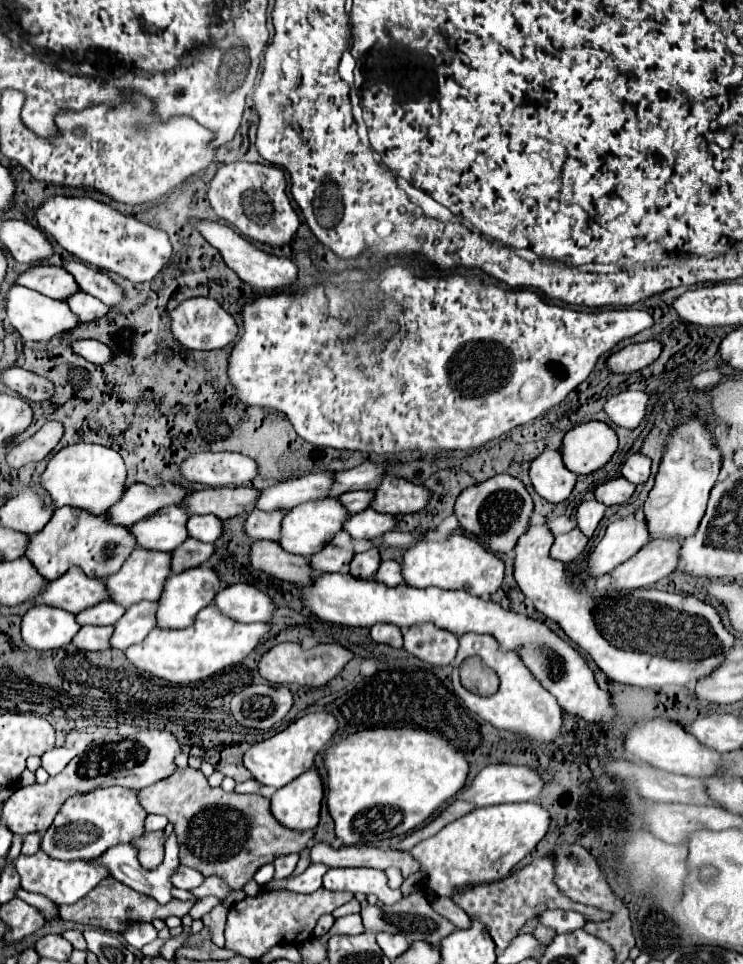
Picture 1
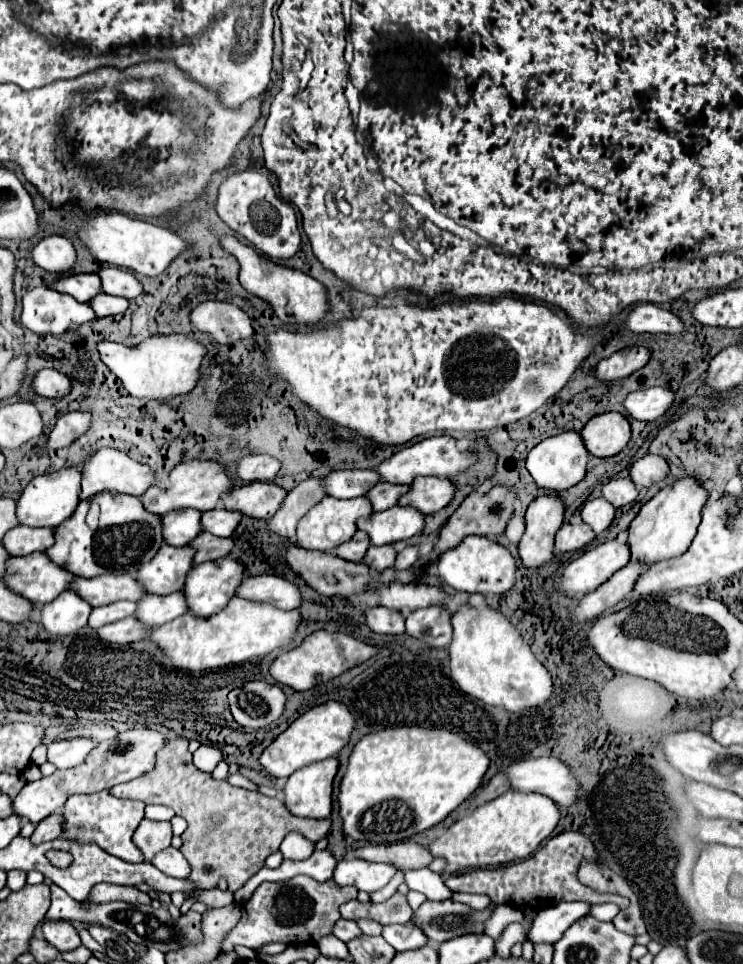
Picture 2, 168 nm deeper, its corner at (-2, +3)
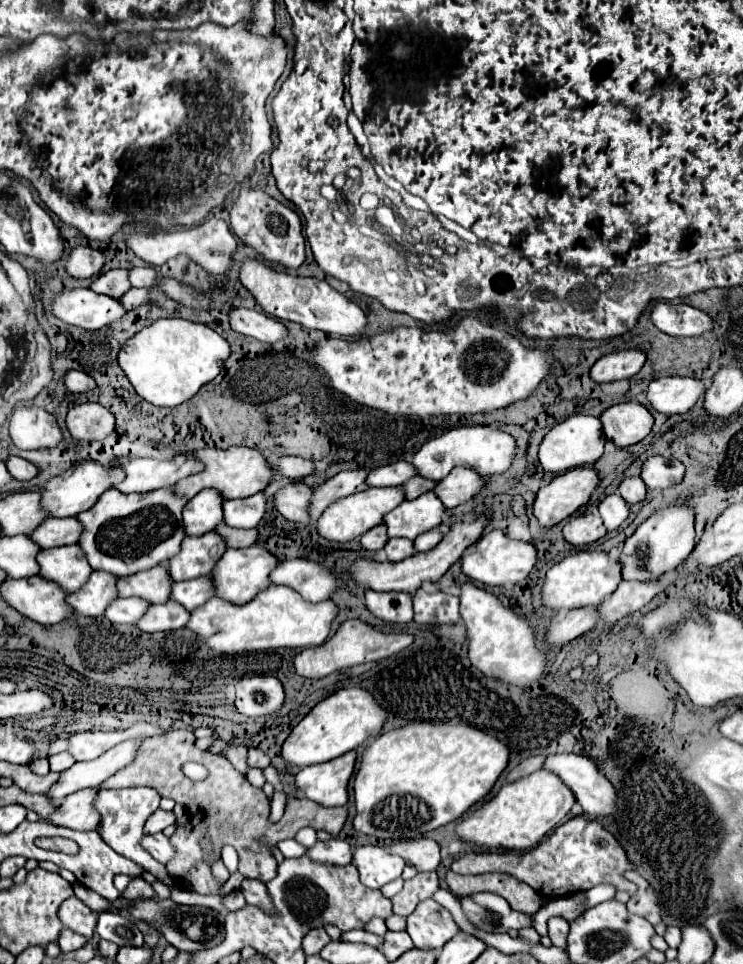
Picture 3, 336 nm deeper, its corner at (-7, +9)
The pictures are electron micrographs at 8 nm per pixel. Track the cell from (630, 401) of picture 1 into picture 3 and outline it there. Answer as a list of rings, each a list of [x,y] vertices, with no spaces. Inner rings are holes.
[[[661,377],[649,383],[647,401],[651,407],[665,415],[687,413],[697,399],[703,395],[705,387],[701,381],[691,377]]]

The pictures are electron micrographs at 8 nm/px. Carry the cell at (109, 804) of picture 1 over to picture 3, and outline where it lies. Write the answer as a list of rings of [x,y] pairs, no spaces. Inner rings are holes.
[[[133,787],[133,789],[99,789],[97,795],[95,795],[95,801],[93,801],[93,807],[99,811],[101,815],[101,823],[99,823],[99,835],[101,839],[111,847],[115,849],[117,853],[121,853],[123,857],[143,865],[145,869],[149,869],[149,873],[153,873],[157,879],[163,879],[167,877],[167,871],[165,871],[165,865],[157,863],[149,853],[147,849],[141,845],[141,839],[143,839],[143,825],[147,821],[147,817],[159,809],[159,795],[155,789],[151,787]]]

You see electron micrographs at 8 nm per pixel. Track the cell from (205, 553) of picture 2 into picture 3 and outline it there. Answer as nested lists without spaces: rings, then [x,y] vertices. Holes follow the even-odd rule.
[[[225,523],[217,525],[215,529],[217,535],[223,537],[225,545],[235,549],[235,547],[251,547],[257,539],[257,529],[233,529],[233,527],[227,527]]]

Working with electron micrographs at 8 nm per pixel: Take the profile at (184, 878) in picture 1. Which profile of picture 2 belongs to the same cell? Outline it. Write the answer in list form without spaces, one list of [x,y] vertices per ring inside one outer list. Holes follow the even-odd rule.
[[[166,847],[164,851],[156,853],[154,859],[152,859],[152,863],[154,863],[160,871],[164,871],[166,875],[176,877],[176,879],[186,879],[186,877],[188,877],[188,871],[190,871],[188,861],[186,861],[184,855],[182,855],[178,849],[174,849],[174,847]]]

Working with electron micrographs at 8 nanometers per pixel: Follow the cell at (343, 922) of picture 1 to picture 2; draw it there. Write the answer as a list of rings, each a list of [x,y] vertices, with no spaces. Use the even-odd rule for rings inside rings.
[[[358,919],[362,933],[366,935],[380,935],[382,933],[382,925],[378,921],[370,921],[370,919]]]

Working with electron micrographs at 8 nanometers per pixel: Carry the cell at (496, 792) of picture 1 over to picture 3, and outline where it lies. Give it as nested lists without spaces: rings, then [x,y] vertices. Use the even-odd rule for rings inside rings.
[[[551,753],[545,757],[545,767],[541,769],[557,773],[557,777],[569,785],[585,813],[597,817],[613,813],[617,793],[613,785],[603,775],[599,775],[595,763],[589,757],[573,753]]]

